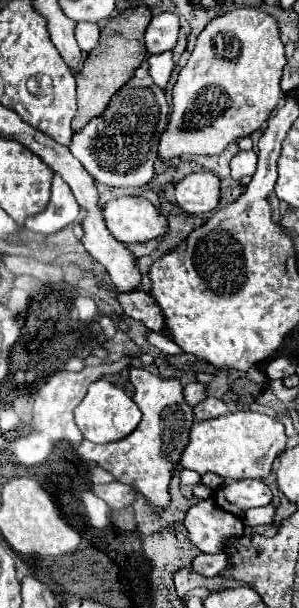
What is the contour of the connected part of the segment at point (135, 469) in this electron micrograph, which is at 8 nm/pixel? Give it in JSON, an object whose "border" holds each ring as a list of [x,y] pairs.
{"border":[[[144,368],[130,370],[130,382],[134,384],[134,402],[142,412],[142,422],[138,424],[136,432],[126,436],[116,444],[92,444],[84,440],[78,448],[78,456],[82,460],[94,460],[104,470],[112,472],[118,482],[134,486],[146,500],[158,508],[168,506],[168,482],[170,474],[178,464],[180,450],[188,444],[188,432],[194,422],[192,408],[184,400],[184,386],[178,378],[162,378],[150,374]]]}

